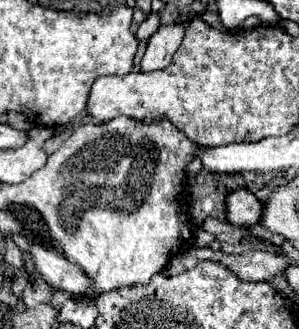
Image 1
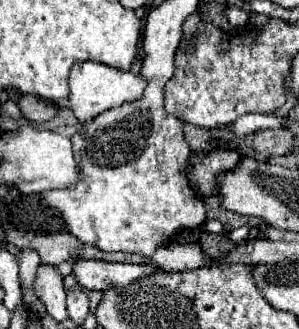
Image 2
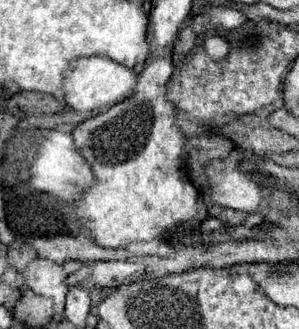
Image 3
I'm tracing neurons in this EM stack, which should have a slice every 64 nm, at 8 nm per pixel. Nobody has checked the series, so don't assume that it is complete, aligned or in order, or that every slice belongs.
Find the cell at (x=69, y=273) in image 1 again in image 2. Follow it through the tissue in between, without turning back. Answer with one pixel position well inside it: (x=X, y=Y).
(x=91, y=275)

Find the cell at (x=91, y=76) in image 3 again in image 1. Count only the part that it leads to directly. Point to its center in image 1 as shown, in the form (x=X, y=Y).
(x=223, y=87)

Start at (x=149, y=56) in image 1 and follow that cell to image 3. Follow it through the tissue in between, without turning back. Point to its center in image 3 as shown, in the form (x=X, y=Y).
(x=136, y=150)

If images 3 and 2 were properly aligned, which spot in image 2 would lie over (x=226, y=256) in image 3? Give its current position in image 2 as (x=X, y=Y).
(x=224, y=258)

